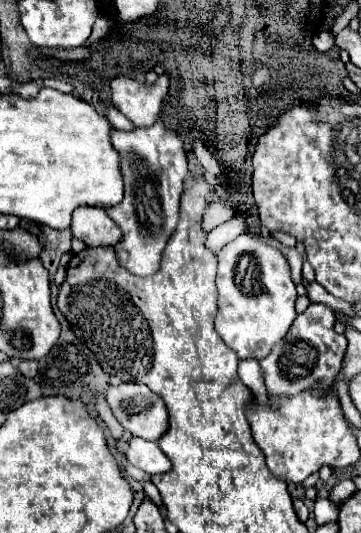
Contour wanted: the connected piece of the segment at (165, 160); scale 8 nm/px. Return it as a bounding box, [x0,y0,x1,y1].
[106,118,188,276]

